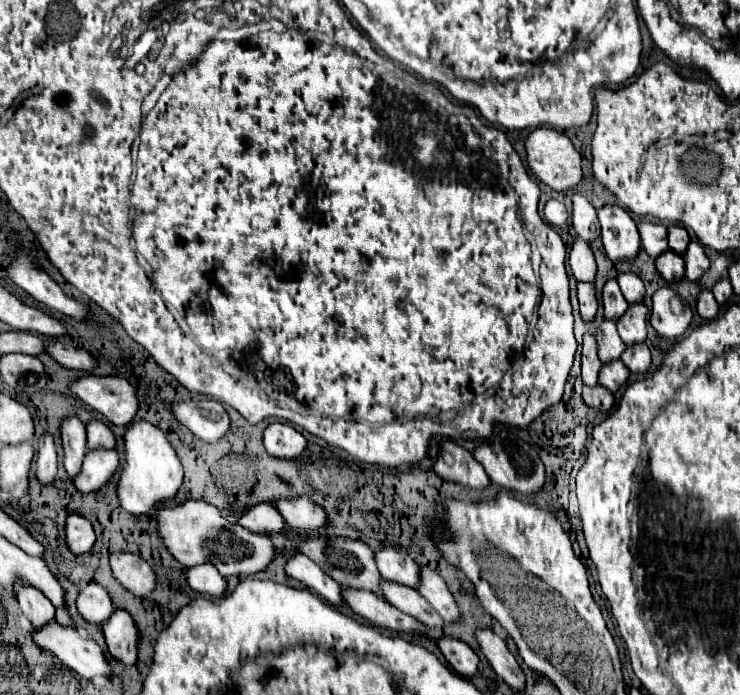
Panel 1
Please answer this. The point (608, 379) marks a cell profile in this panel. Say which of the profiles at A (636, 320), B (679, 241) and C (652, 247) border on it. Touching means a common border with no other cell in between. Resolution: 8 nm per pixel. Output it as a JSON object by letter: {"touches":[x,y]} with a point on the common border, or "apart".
{"A":"apart","B":"apart","C":"apart"}

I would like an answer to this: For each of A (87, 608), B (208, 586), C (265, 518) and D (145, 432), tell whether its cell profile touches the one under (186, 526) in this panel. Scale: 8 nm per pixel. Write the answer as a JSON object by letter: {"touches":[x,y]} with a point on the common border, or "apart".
{"A":"apart","B":{"touches":[211,565]},"C":{"touches":[250,530]},"D":{"touches":[161,505]}}

